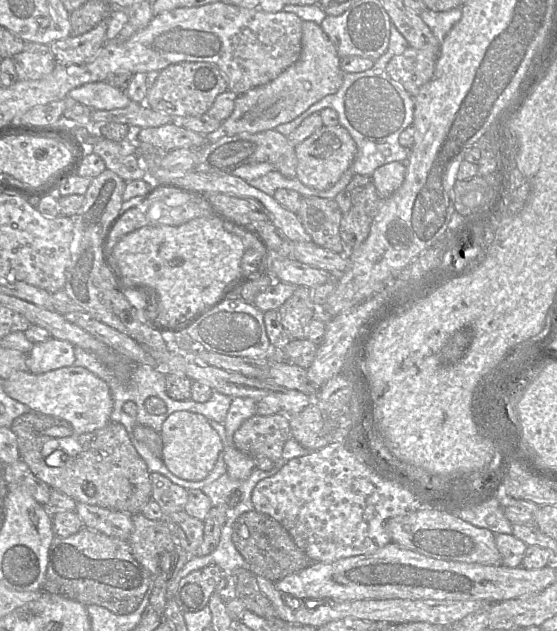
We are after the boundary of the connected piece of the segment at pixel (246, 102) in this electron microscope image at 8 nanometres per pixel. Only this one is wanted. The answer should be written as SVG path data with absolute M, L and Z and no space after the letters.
M313 21L302 23L302 51L300 58L272 81L254 87L235 100L234 110L220 126L221 135L259 133L275 129L304 113L324 97L335 94L343 83L344 73L334 44Z

